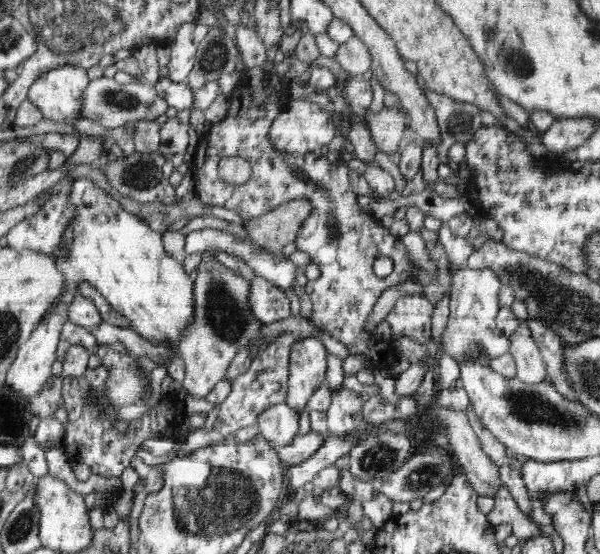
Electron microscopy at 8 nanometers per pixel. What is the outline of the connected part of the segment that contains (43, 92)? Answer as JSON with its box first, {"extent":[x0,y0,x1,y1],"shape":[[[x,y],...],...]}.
{"extent":[28,66,90,124],"shape":[[[63,66],[39,77],[29,88],[28,100],[33,106],[41,110],[45,118],[53,122],[65,122],[65,124],[77,124],[82,118],[81,111],[84,106],[84,95],[87,92],[90,80],[85,68],[78,66]]]}

